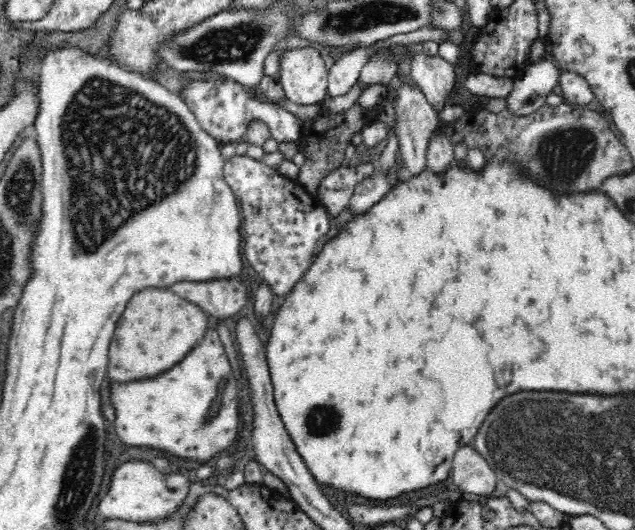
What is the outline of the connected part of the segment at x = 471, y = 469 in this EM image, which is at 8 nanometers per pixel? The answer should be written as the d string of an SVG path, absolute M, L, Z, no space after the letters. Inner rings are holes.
M471 445L455 453L451 475L459 492L488 497L497 486L492 468Z

